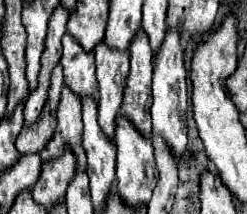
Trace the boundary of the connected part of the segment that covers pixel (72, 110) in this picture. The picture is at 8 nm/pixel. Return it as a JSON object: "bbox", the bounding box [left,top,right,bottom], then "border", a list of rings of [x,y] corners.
{"bbox":[39,84,85,170],"border":[[[65,84],[61,90],[59,106],[57,106],[57,128],[51,140],[45,144],[45,148],[39,152],[39,156],[45,160],[57,158],[63,154],[63,150],[69,146],[77,158],[77,166],[85,170],[85,158],[83,148],[79,146],[79,130],[81,130],[81,118],[79,118],[79,98],[71,92],[71,88]]]}

